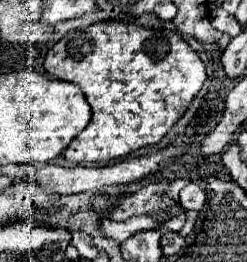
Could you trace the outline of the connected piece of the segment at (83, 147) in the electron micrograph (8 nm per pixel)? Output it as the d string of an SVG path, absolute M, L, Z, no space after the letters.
M102 21L66 33L46 53L44 69L56 79L80 85L92 107L90 123L68 145L68 151L64 151L64 157L70 163L110 161L128 155L140 147L156 145L168 133L168 129L184 115L184 111L206 81L206 67L202 59L180 35L168 29L150 29L122 21Z

